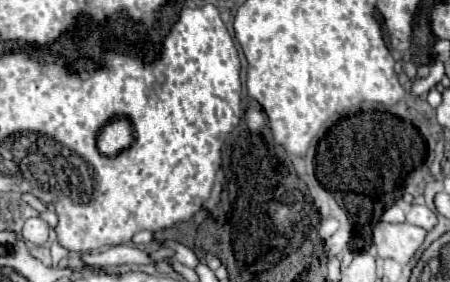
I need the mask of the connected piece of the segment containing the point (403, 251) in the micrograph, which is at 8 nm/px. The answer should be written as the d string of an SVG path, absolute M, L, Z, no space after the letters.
M377 223L373 229L373 245L379 257L395 259L405 265L423 243L427 231L409 223Z

